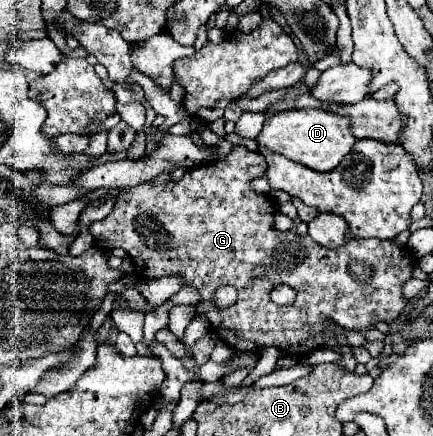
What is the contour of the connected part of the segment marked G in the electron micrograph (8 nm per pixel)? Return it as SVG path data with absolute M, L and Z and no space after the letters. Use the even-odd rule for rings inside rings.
M235 146L231 154L221 158L219 162L211 162L211 166L197 166L183 174L179 182L161 182L161 184L139 184L129 191L123 191L117 198L113 212L101 222L93 222L89 232L95 238L95 244L105 250L123 248L135 262L135 272L145 280L157 280L163 276L177 274L185 286L199 290L203 302L197 304L197 312L193 318L207 318L215 334L233 350L263 350L267 346L275 346L285 354L293 354L297 358L309 354L311 350L327 346L333 338L337 340L341 360L335 362L347 372L353 372L357 360L351 352L345 332L365 332L377 326L377 322L393 322L401 316L407 306L407 298L403 296L403 286L413 278L413 268L417 258L411 254L407 246L399 246L393 240L351 240L339 248L325 248L315 244L315 240L305 240L297 232L279 232L273 228L273 216L277 212L277 204L273 198L265 194L257 194L251 188L251 180L263 176L267 170L267 162L259 152L249 152L243 146ZM351 258L361 258L371 262L373 278L367 284L361 284L351 278L347 272L347 262ZM263 266L263 276L253 276L253 268ZM223 284L231 284L237 288L237 302L231 308L219 310L209 300L215 290ZM279 284L287 284L297 292L295 304L277 306L271 300L271 290ZM325 320L337 324L337 328L325 326Z

